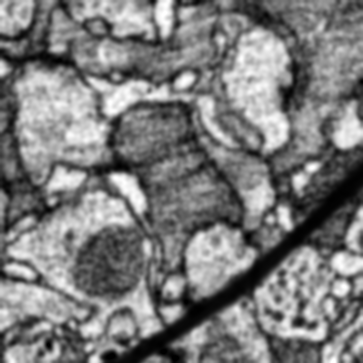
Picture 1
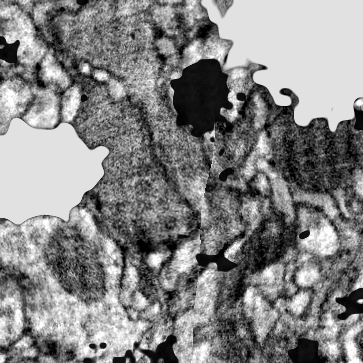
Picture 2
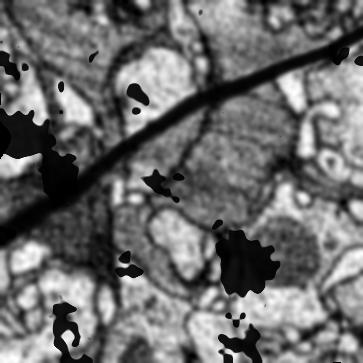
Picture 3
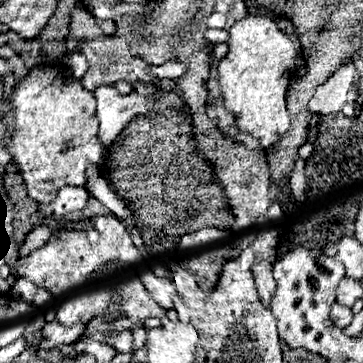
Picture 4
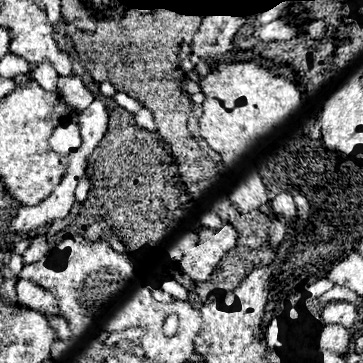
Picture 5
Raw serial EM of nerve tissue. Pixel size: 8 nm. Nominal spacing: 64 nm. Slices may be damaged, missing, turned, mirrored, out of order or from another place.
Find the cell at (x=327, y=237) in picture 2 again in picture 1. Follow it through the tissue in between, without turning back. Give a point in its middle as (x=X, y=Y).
(x=347, y=265)

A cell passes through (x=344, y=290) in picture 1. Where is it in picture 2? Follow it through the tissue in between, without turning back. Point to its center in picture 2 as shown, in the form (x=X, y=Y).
(x=308, y=275)

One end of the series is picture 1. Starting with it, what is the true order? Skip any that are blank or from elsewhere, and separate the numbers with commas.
1, 4, 3, 5, 2

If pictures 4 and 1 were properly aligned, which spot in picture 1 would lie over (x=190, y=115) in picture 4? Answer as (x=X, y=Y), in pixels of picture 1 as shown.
(x=185, y=127)

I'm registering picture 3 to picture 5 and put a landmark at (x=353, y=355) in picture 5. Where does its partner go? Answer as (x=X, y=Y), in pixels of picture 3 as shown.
(x=28, y=334)

